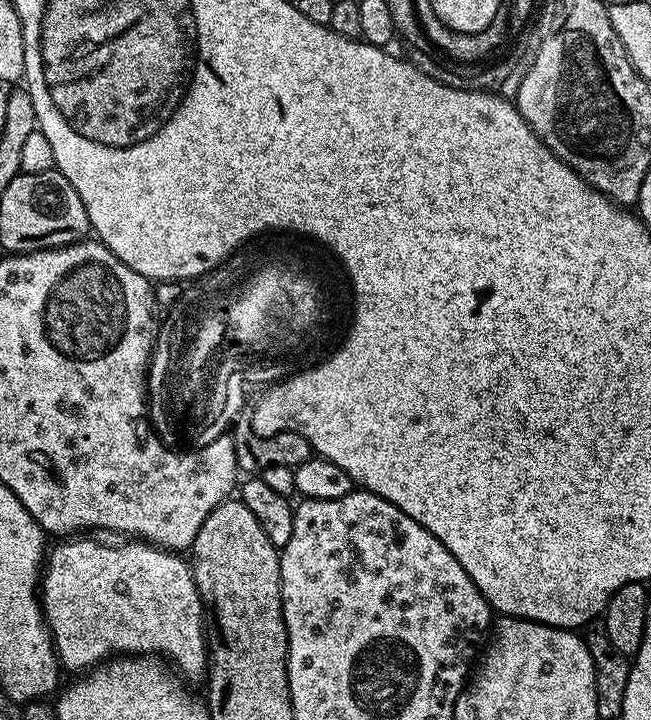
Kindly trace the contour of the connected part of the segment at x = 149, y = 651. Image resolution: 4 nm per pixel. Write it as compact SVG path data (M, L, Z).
M68 538L57 543L60 545L53 552L51 549L38 584L44 621L52 631L52 644L61 665L67 671L69 668L76 672L72 674L80 674L97 664L129 654L153 656L171 662L178 672L180 667L179 675L189 681L199 676L201 679L208 671L209 661L206 613L194 582L191 563L175 551L135 538L120 542L124 544L103 544L100 540L88 539L92 538Z

